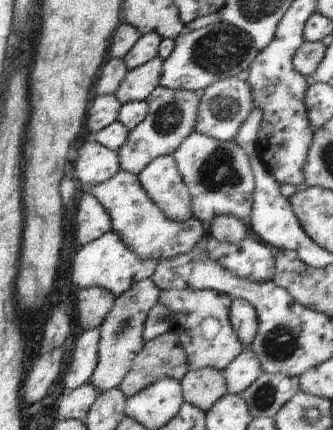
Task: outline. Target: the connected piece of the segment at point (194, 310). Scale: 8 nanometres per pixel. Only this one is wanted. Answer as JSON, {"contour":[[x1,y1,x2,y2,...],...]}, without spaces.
{"contour":[[164,289,159,294,159,301,172,312,172,330,178,335,187,354,190,371,203,368,226,370,245,351,246,347,238,340,230,324,232,299,227,294,210,289]]}

